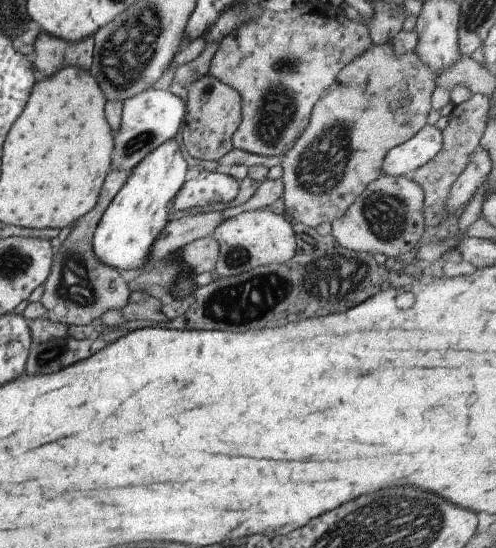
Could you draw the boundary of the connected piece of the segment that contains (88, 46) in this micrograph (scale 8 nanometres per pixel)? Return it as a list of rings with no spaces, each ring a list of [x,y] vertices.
[[[40,31],[35,36],[32,48],[35,51],[31,63],[38,76],[43,78],[67,66],[78,66],[88,71],[87,66],[92,60],[92,36],[68,42]]]

